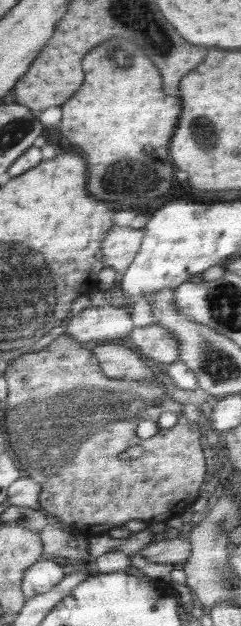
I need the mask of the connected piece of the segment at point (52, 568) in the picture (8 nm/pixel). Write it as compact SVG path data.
M42 560L27 568L23 576L23 595L34 598L56 587L66 578L62 565L50 560Z

